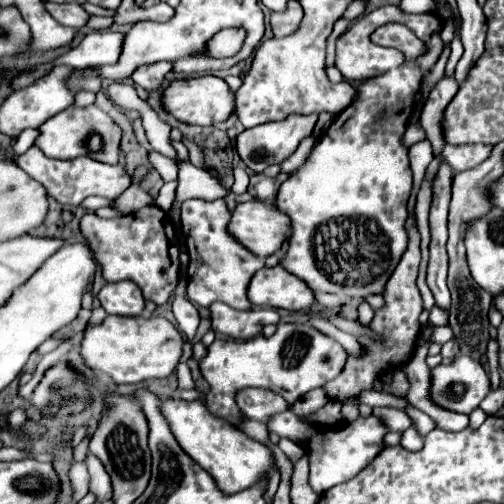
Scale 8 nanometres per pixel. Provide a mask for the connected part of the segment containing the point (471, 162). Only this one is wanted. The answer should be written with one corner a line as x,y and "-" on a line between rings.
446,144
442,156
444,160
448,160
448,164
452,164
456,172
462,172
484,162
490,156
490,152
492,152
490,144
462,144
462,146

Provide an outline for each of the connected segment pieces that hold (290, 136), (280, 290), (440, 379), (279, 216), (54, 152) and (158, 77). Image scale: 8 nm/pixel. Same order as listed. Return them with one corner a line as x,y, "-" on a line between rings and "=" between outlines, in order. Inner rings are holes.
290,114
286,120
280,120
280,122
266,122
266,124
260,124
256,128
250,128
250,130
244,130
238,140
236,140
236,150
242,158
242,162
254,170
254,172
262,172
266,166
270,164
280,164
284,162
288,156
292,156
298,148
298,144
308,138
312,134
312,128
316,124
318,114
302,115
302,114
=
280,266
262,268
252,278
248,286
248,298
253,305
268,305
289,311
306,310
316,298
314,292
304,284
298,276
286,272
-
256,278
272,278
272,280
256,280
=
456,356
450,366
440,364
430,370
430,400
444,410
470,414
474,408
480,406
488,392
490,392
488,374
484,372
482,364
476,364
476,360
472,360
470,356
=
252,200
234,208
228,232
254,256
266,258
282,246
284,238
290,236
290,222
288,216
274,206
268,208
262,202
=
70,106
64,112
52,116
52,120
46,120
40,126
40,136
36,140
36,146
40,146
40,150
46,156
50,156
50,158
68,160
70,154
84,154
84,156
90,156
90,158
94,158
98,162
104,162
104,164
118,164
120,138
122,138
120,126
106,112
102,112
100,108
96,108
96,106
88,106
88,108
74,108
74,106
-
94,134
102,138
102,150
100,152
88,150
88,140
=
154,62
154,64
144,64
140,68
134,70
132,74
132,80
142,86
144,90
152,90
152,88
158,88
160,82
164,80
166,72
172,70
172,64
170,62

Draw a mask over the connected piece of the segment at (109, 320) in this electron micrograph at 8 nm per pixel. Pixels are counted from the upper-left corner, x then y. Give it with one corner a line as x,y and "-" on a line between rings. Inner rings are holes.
106,316
102,324
88,326
82,338
82,358
88,368
110,376
116,384
136,384
148,378
166,378
178,366
182,338
166,318

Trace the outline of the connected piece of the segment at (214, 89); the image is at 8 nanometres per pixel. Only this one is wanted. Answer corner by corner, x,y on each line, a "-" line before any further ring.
198,76
198,78
178,78
172,80
170,86
160,96
162,108
172,114
176,120
186,124
210,126
226,120
234,112
234,94
228,90
226,82
218,76

